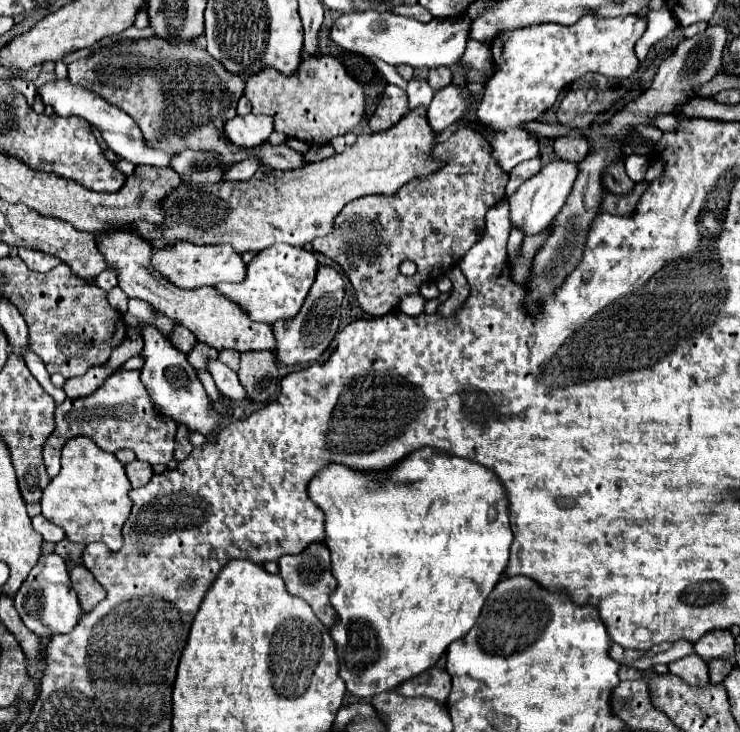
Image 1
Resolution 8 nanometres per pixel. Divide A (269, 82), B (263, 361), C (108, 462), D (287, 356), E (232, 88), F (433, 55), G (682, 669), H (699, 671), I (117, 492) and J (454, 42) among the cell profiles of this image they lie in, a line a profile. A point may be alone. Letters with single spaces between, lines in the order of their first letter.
A
B
C I
D
E
F J
G H

